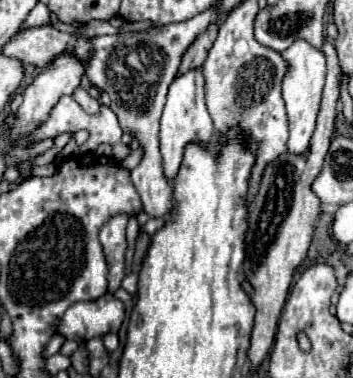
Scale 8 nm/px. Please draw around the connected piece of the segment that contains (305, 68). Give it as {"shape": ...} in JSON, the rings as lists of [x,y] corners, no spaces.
{"shape":[[[295,40],[295,44],[291,44],[291,48],[279,52],[279,54],[287,62],[287,72],[283,76],[283,100],[285,100],[287,116],[289,116],[287,148],[293,154],[303,154],[309,148],[309,142],[311,142],[311,136],[315,130],[321,90],[323,90],[323,82],[325,82],[325,56],[313,44],[307,44],[307,40]]]}

